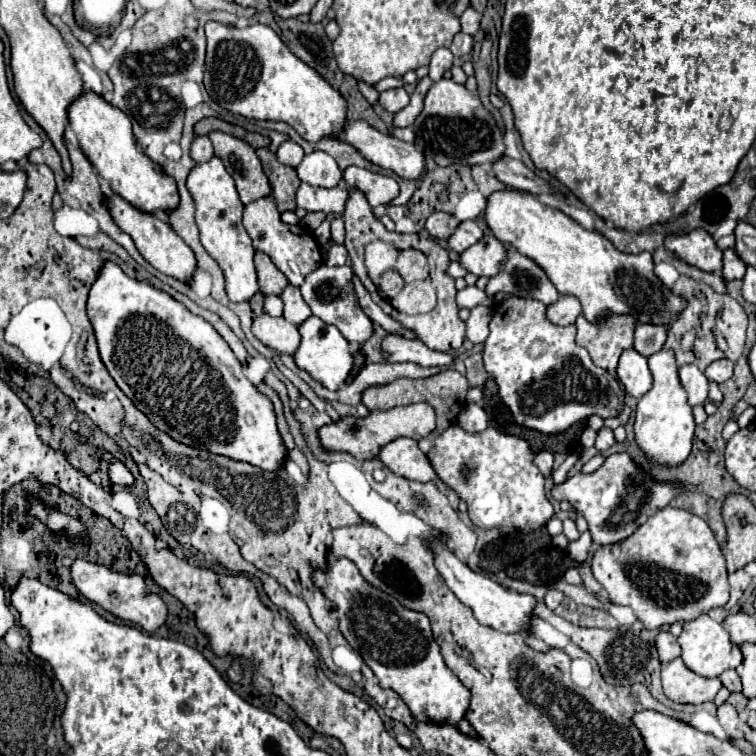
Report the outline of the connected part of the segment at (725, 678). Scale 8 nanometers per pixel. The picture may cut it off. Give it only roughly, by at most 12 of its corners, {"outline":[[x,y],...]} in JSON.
{"outline":[[726,670],[720,674],[722,684],[730,692],[740,692],[740,676],[736,670]]}

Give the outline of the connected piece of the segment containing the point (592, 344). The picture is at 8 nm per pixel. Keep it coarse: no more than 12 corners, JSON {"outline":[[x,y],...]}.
{"outline":[[616,314],[594,324],[578,316],[576,342],[614,372],[632,348],[636,318]]}

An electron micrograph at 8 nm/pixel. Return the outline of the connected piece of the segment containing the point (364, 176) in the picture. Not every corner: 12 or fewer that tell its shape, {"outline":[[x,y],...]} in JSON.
{"outline":[[350,166],[344,180],[370,206],[390,204],[398,182],[390,176]]}

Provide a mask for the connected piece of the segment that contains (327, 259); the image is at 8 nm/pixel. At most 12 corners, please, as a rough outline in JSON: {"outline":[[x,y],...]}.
{"outline":[[328,242],[322,256],[326,266],[344,266],[346,248]]}

